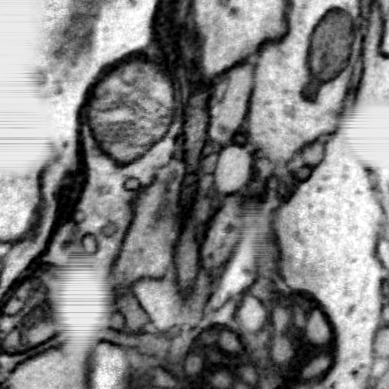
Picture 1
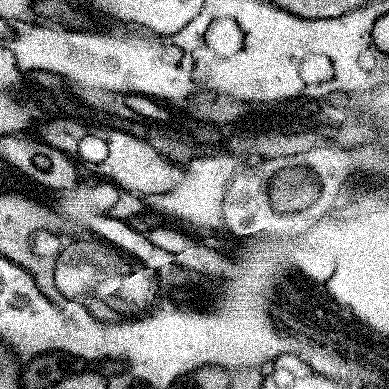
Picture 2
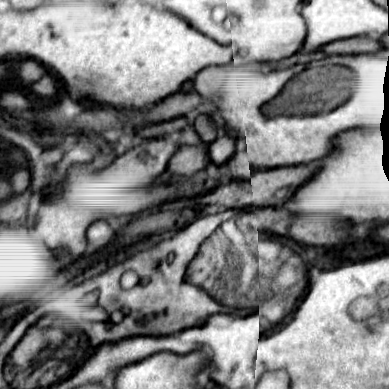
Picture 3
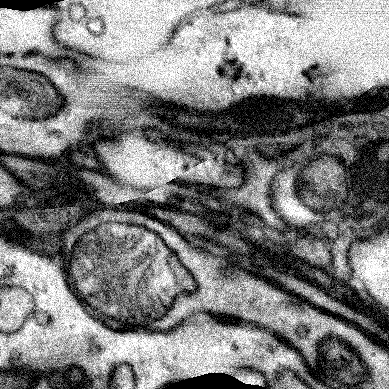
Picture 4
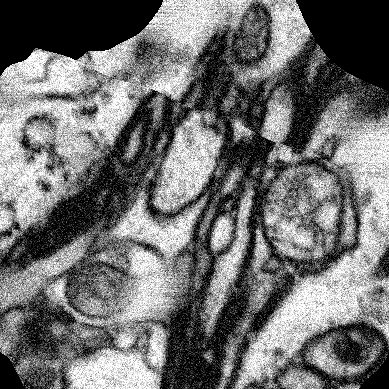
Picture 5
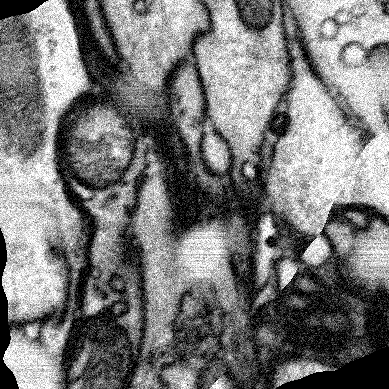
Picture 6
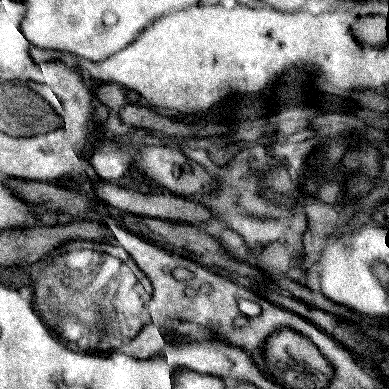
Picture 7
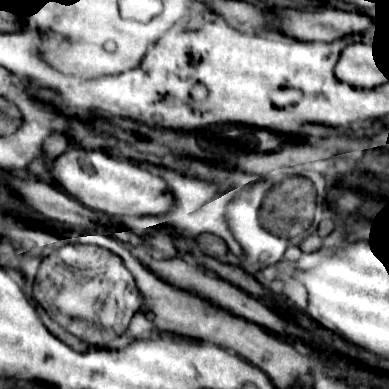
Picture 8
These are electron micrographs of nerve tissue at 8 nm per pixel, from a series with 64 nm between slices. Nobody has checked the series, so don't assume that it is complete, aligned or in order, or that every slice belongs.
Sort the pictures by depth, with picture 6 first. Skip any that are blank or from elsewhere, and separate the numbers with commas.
6, 1, 3, 7, 4, 8, 5, 2

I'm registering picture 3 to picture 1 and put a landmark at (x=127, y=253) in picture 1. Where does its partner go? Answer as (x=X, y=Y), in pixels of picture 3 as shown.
(x=104, y=261)

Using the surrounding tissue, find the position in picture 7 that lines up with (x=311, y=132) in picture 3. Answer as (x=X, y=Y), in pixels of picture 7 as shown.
(x=24, y=149)

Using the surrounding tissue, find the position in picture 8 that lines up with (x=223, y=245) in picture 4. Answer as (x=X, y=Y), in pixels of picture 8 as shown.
(x=189, y=267)

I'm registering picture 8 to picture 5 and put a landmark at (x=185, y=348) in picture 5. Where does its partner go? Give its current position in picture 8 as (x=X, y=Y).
(x=266, y=307)

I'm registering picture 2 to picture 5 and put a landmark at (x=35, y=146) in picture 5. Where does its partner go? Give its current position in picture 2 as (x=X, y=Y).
(x=237, y=43)

